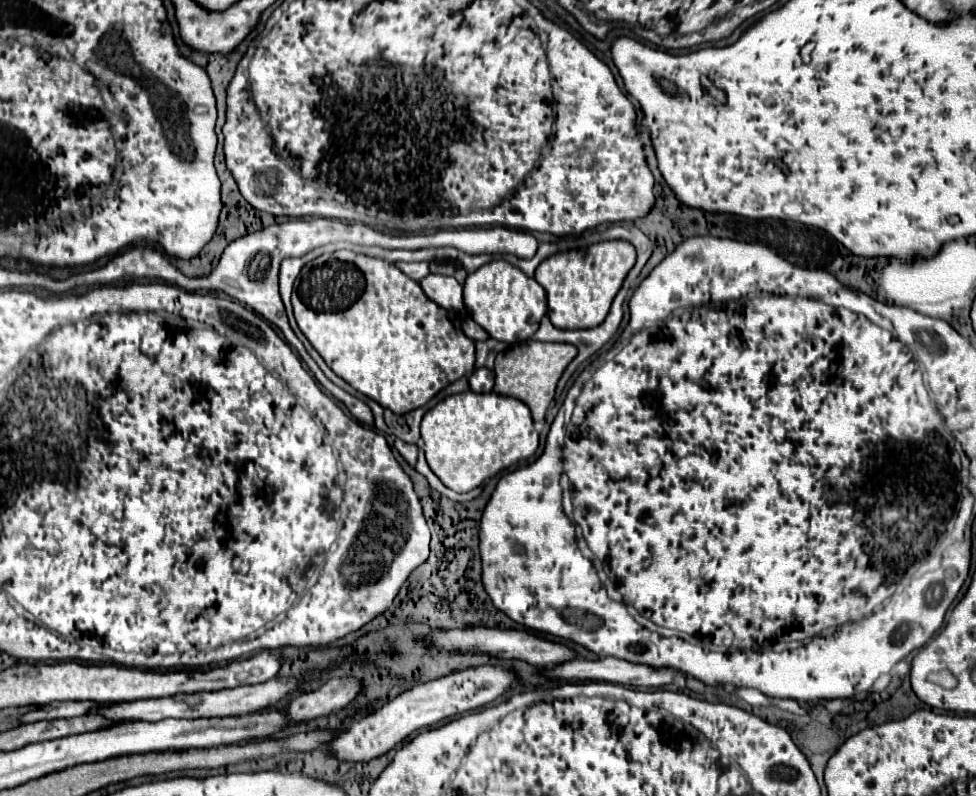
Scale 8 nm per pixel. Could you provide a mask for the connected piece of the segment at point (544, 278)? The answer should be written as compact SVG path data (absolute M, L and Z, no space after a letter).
M602 241L602 243L590 245L586 249L556 253L556 255L544 259L544 263L540 263L536 269L536 281L546 291L548 317L550 317L552 325L558 329L588 329L588 327L600 325L610 311L612 297L616 297L616 293L620 291L620 287L634 263L636 263L636 249L628 241Z

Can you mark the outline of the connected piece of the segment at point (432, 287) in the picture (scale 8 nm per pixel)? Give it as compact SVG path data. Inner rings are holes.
M428 275L424 281L420 281L420 287L424 293L438 303L440 307L456 313L464 313L464 301L462 301L462 285L454 277L446 275Z

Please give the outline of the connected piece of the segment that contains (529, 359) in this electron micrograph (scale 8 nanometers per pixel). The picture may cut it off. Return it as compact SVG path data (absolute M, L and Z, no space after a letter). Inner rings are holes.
M534 339L516 343L508 347L506 351L498 353L494 365L494 393L510 395L526 403L532 411L534 421L542 421L544 413L554 399L556 385L564 373L564 369L570 365L570 361L576 357L578 349L570 343L540 343Z

